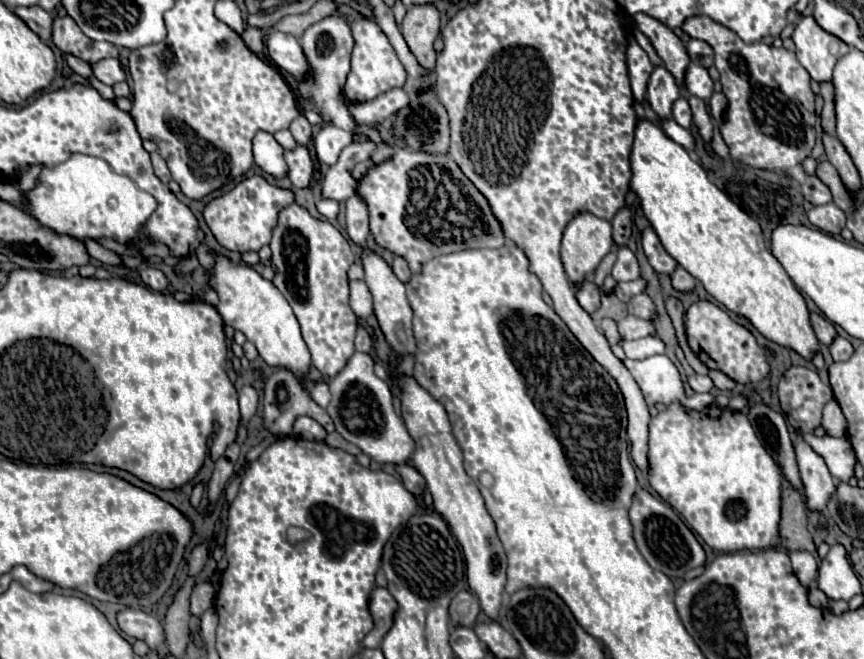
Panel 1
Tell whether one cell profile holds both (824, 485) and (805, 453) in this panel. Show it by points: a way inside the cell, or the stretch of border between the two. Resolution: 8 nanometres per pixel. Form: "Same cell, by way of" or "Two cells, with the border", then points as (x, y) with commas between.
Same cell, by way of (824, 475)

